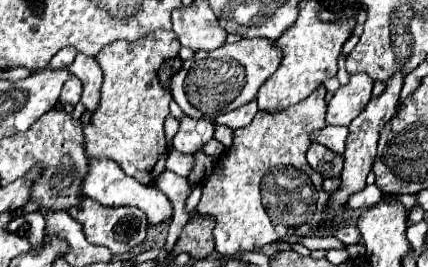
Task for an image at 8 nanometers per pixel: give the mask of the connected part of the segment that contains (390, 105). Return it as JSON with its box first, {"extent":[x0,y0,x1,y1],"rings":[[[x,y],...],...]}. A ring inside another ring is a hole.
{"extent":[330,74,404,212],"rings":[[[394,74],[388,84],[386,84],[386,90],[378,96],[378,98],[372,98],[366,108],[362,110],[362,114],[358,118],[352,120],[350,124],[350,134],[346,138],[346,152],[344,152],[344,170],[340,174],[340,180],[342,180],[342,188],[338,192],[332,194],[332,200],[330,200],[330,212],[340,212],[348,200],[350,194],[362,190],[366,186],[366,176],[368,172],[372,170],[372,162],[376,158],[376,146],[378,146],[378,138],[380,138],[380,130],[388,124],[388,120],[396,114],[396,106],[398,106],[398,96],[400,96],[400,90],[402,90],[402,80],[404,76],[402,74]]]}

